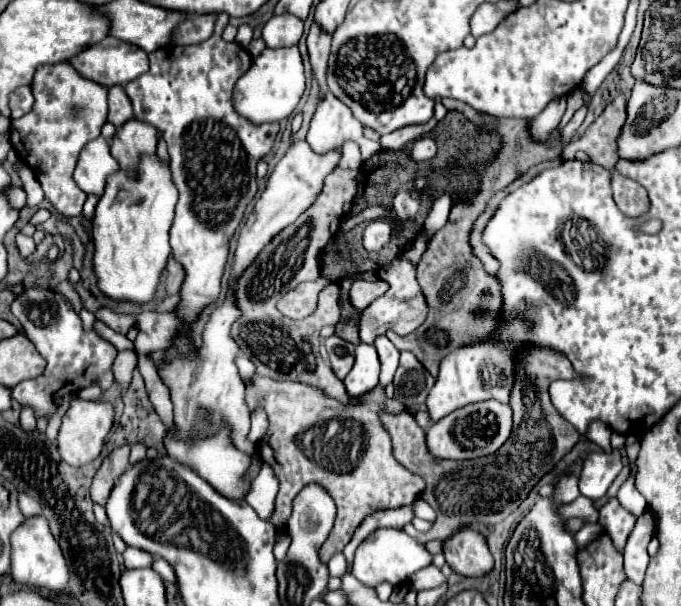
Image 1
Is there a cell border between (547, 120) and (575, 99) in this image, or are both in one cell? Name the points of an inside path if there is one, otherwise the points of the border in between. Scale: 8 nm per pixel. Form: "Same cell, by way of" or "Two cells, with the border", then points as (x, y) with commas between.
Two cells, with the border (557, 130), (560, 121), (564, 116), (565, 110), (567, 109), (566, 96)

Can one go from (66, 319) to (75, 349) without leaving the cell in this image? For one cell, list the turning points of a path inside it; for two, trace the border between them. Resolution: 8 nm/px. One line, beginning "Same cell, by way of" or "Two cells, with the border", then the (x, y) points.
Same cell, by way of (67, 334)

